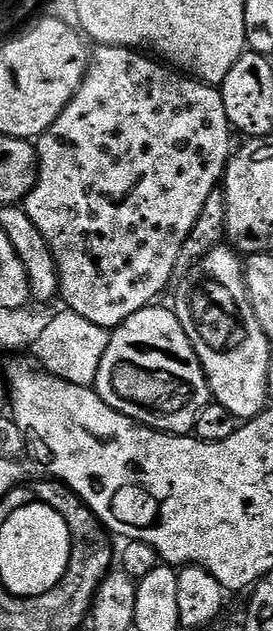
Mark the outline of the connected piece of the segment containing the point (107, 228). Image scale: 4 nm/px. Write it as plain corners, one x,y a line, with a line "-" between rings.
101,45
92,52
89,73
77,91
77,96
67,105
65,112
44,131
41,138
36,140
39,174
33,191
23,200
27,217
35,221
35,229
43,233
55,257
57,276
61,281
59,293
63,299
65,297
64,306
68,310
79,313
79,317
87,317
87,321
92,321
95,325
112,329
156,300
153,298
172,281
173,271
178,270
177,262
183,241
187,241
187,233
195,229
195,221
199,221
199,213
203,213
203,204
222,182
231,158
229,135
231,136
231,128
227,109
223,109
223,97
216,86
202,83
200,79
194,79
132,47

